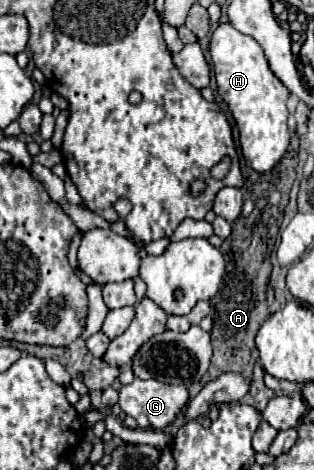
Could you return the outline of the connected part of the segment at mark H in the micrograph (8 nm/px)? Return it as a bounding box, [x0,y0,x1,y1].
[210,23,290,173]

